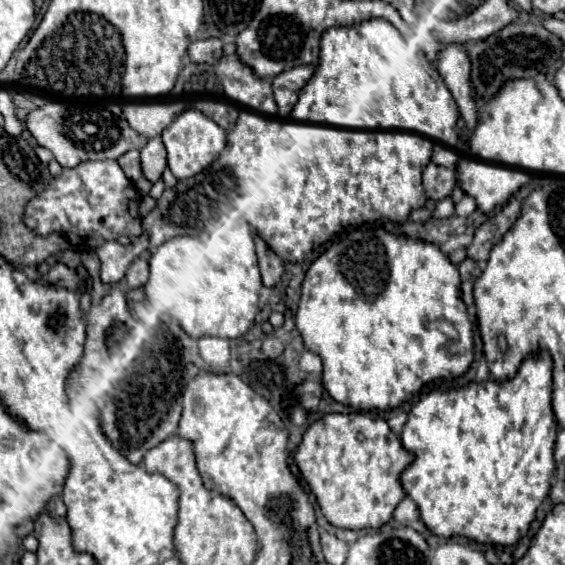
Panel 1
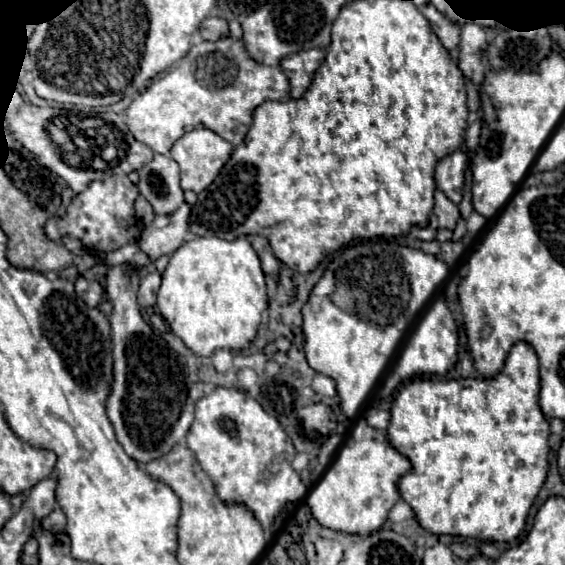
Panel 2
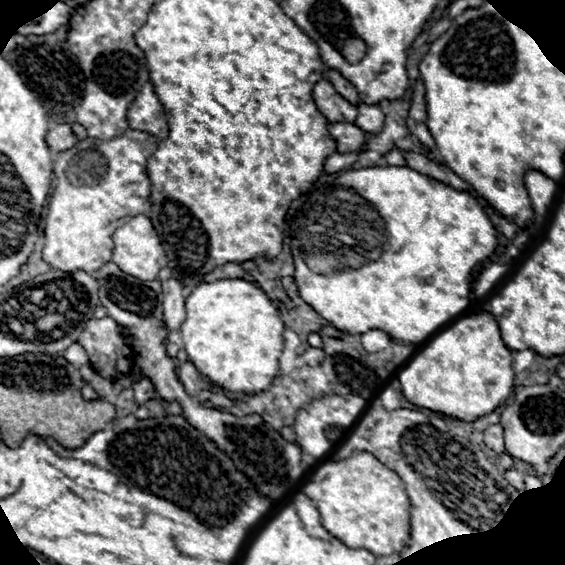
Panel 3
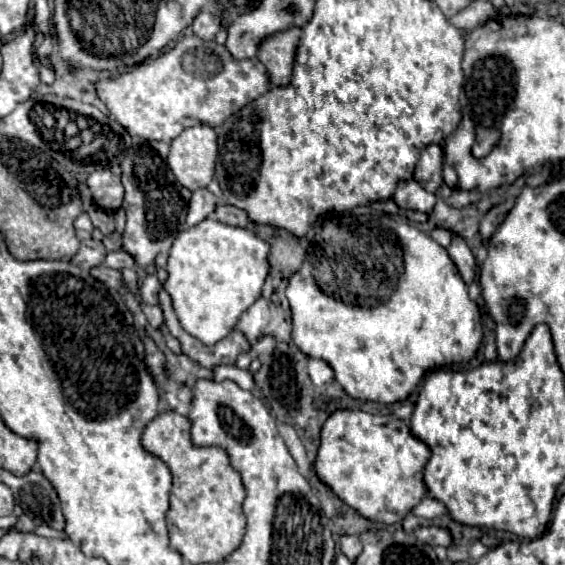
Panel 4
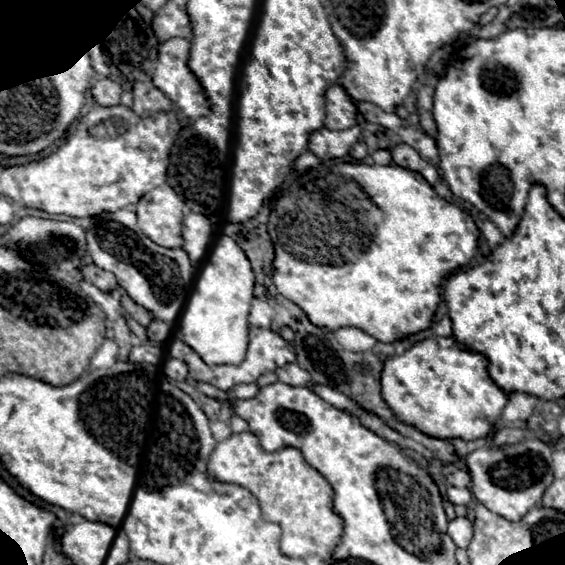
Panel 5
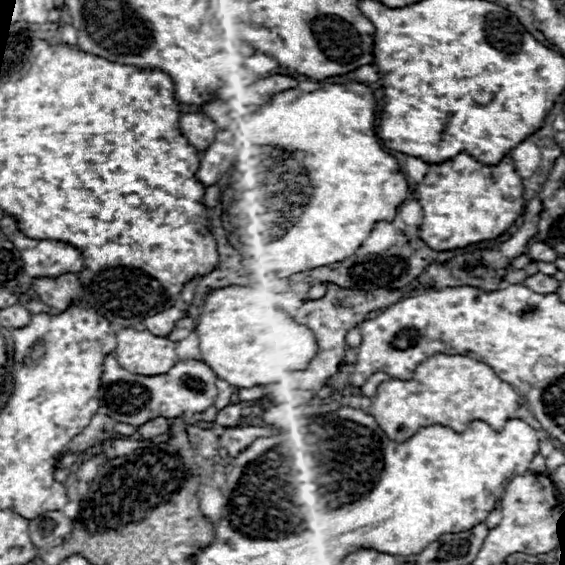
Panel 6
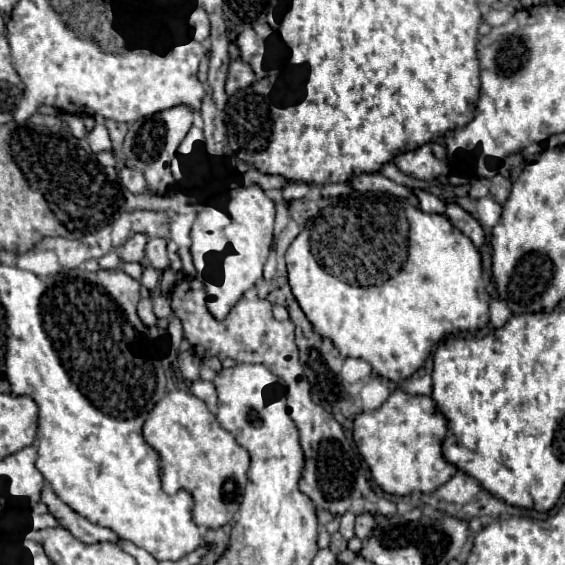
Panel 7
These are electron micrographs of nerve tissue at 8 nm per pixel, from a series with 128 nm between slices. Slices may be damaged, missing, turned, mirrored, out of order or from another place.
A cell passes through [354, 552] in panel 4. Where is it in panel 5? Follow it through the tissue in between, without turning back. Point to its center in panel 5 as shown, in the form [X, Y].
[459, 478]

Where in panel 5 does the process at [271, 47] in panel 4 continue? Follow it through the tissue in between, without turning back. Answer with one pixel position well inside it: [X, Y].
[173, 76]

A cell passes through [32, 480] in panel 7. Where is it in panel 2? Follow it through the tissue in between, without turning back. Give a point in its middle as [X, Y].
[0, 510]

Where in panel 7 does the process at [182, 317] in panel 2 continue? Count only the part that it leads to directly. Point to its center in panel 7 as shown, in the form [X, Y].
[234, 232]

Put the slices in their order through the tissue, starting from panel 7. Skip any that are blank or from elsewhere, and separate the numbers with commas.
7, 6, 5, 4, 3, 2, 1

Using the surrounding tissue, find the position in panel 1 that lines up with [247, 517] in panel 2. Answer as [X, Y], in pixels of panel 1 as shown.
[239, 494]

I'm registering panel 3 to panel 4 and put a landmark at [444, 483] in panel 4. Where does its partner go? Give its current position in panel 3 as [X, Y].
[520, 320]

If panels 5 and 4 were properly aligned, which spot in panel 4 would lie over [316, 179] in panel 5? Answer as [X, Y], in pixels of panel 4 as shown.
[371, 215]

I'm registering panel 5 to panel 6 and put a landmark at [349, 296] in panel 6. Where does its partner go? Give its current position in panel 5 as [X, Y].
[297, 345]

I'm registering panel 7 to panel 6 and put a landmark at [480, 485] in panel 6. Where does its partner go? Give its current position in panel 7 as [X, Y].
[119, 520]

